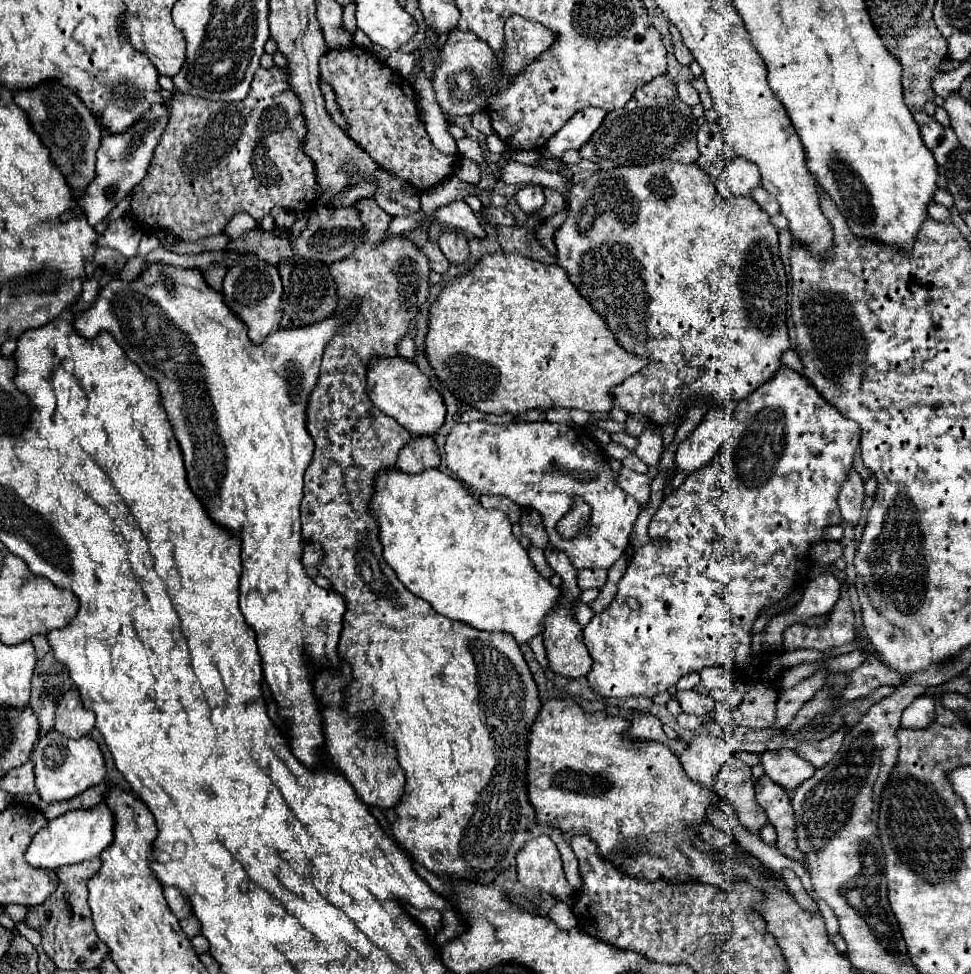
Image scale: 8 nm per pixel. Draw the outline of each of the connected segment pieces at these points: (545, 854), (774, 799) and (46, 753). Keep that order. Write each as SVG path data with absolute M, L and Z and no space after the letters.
M540 835L526 843L516 855L516 873L518 881L526 887L536 887L540 891L546 891L554 895L556 899L572 905L574 889L570 889L564 871L562 861L556 845L550 837Z
M762 775L756 781L756 801L766 811L768 821L778 831L778 849L796 861L804 861L804 855L800 853L796 845L794 835L794 811L790 805L788 791L784 791L778 783L772 783L770 777Z
M50 731L48 735L38 739L30 759L34 763L34 773L36 773L36 791L44 803L68 801L84 793L88 787L102 783L106 777L104 757L98 749L98 743L92 741L90 737L68 739L58 731Z

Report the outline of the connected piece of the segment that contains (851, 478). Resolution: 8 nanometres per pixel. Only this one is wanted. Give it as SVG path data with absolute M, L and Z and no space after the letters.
M854 469L848 473L848 481L840 489L838 505L842 511L842 519L850 525L858 525L860 511L864 505L864 483Z

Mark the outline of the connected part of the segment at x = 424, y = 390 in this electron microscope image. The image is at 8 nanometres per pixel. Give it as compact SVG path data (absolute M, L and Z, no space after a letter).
M376 357L372 359L372 363L368 363L366 381L368 381L368 397L372 399L372 403L386 415L394 417L414 437L434 435L442 427L446 415L444 401L440 393L430 387L428 377L412 361L404 357Z

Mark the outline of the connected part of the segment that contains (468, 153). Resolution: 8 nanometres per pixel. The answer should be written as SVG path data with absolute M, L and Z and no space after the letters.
M464 137L464 139L460 139L460 141L456 141L456 145L458 145L458 151L460 151L460 155L464 155L464 157L470 157L470 159L474 159L476 163L480 163L482 161L482 149L478 147L478 143L476 141L472 141L470 137Z

